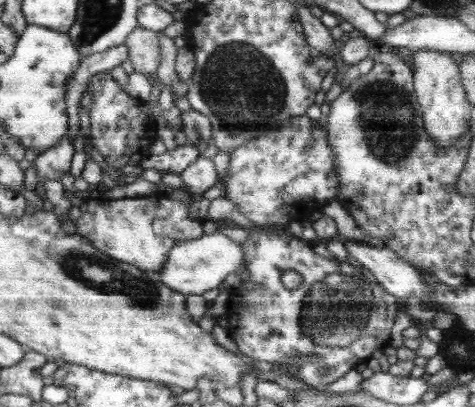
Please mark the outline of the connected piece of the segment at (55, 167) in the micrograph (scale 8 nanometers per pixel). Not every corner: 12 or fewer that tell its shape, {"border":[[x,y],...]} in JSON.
{"border":[[65,136],[39,153],[38,178],[60,180],[70,173],[75,148]]}

